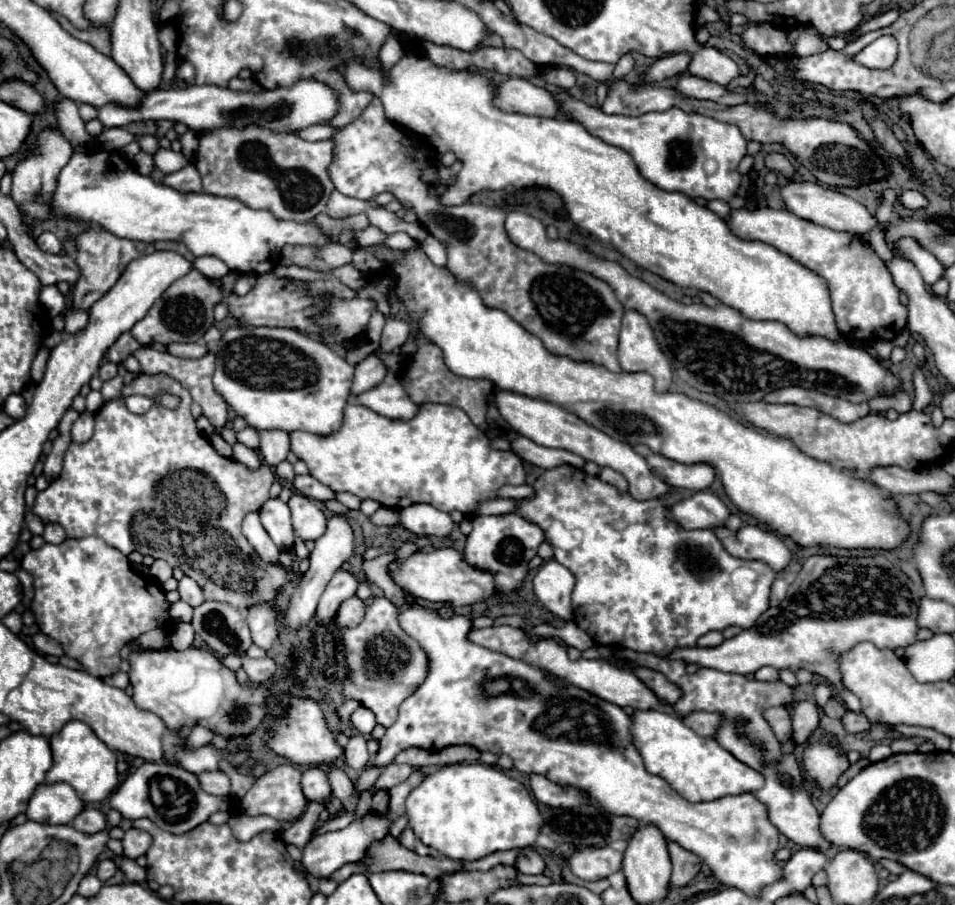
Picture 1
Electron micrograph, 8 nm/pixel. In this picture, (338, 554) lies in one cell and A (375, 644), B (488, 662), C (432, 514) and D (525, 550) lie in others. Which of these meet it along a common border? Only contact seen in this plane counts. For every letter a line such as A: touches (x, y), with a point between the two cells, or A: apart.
A: apart
B: apart
C: apart
D: apart

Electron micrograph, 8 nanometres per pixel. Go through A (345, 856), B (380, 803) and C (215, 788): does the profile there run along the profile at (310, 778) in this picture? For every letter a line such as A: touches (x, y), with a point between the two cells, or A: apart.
A: apart
B: apart
C: apart

